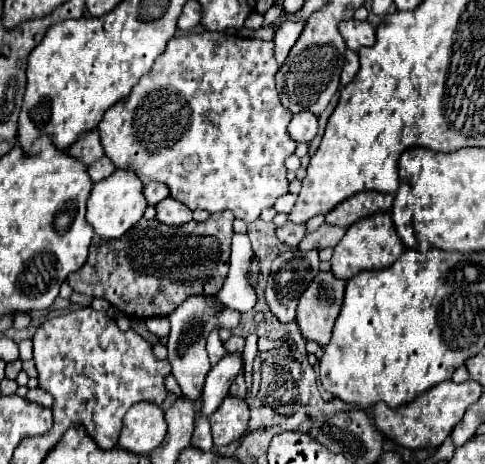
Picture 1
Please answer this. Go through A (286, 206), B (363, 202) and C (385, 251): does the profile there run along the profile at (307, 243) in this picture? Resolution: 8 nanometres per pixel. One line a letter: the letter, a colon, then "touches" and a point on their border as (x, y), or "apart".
A: apart
B: touches (335, 224)
C: touches (341, 239)

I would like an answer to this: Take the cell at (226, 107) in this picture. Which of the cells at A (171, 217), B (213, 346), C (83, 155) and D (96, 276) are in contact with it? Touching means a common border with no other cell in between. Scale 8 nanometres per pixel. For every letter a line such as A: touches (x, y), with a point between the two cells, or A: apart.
A: touches (181, 202)
B: apart
C: touches (100, 142)
D: touches (225, 210)

